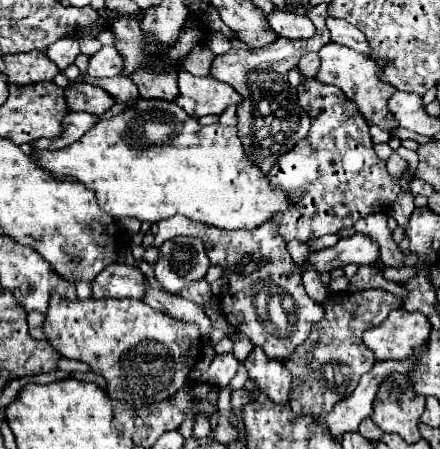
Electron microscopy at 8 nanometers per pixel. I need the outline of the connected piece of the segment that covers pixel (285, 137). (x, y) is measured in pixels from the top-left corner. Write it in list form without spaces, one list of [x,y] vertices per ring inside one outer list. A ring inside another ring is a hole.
[[[320,23],[316,33],[304,41],[278,39],[268,49],[230,49],[224,55],[218,55],[212,63],[212,77],[232,85],[240,95],[242,103],[238,105],[238,131],[244,145],[244,153],[254,165],[260,165],[260,171],[270,171],[272,163],[302,141],[310,129],[310,117],[298,105],[296,89],[288,83],[288,69],[298,65],[298,59],[308,51],[318,51],[330,41],[326,23]]]

